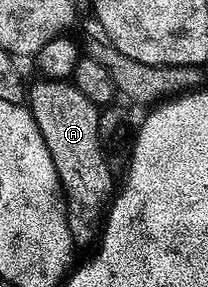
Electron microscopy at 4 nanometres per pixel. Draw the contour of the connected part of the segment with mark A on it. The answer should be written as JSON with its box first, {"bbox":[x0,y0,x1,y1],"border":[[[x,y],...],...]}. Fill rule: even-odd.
{"bbox":[26,78,114,245],"border":[[[44,78],[27,85],[26,104],[32,113],[38,130],[42,130],[42,138],[46,142],[46,150],[50,150],[50,158],[54,158],[54,170],[60,175],[60,189],[64,192],[64,202],[68,205],[68,225],[73,241],[77,245],[91,245],[97,239],[106,205],[114,195],[114,180],[112,184],[112,168],[104,157],[105,145],[98,134],[98,118],[100,108],[78,88],[76,83],[68,80]]]}

